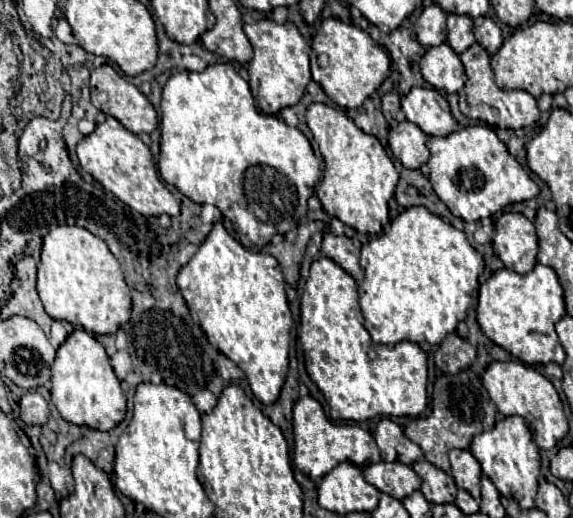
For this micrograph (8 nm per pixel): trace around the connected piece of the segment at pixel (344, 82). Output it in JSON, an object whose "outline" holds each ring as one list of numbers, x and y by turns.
{"outline":[[324,19,316,37,312,39,310,69,312,79,336,105,346,109,360,109,390,75,390,57,386,57,386,51,378,47,360,27,346,25,338,19]]}

